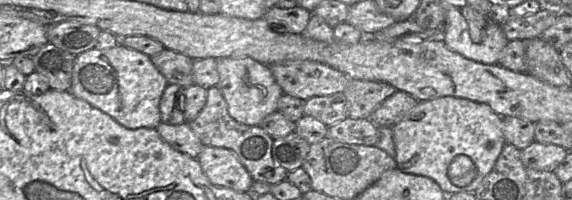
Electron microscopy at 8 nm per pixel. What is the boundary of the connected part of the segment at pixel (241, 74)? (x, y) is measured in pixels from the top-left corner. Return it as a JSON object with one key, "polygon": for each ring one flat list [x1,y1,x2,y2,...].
{"polygon":[[249,57,220,58,217,59,217,70,217,86,226,101,228,113,234,120,245,125,259,125,267,115,277,111,278,100,284,93,276,82,270,66]]}

